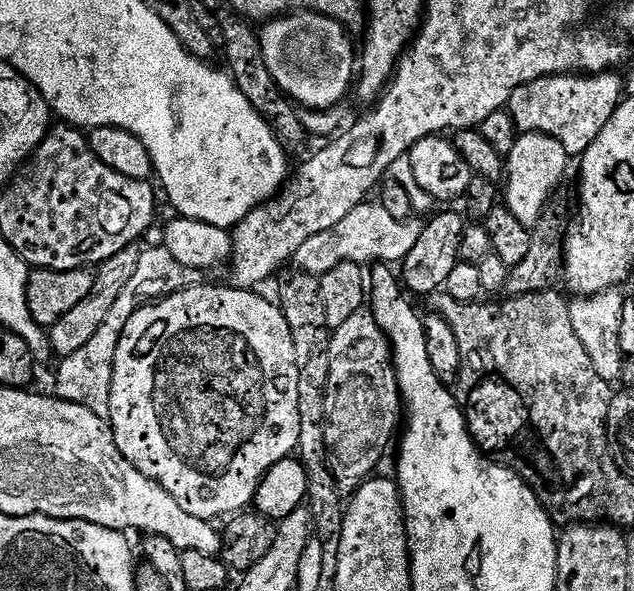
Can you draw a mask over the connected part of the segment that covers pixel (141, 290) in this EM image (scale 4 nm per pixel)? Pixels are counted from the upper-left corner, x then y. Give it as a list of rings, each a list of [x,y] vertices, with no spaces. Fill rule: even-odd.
[[[165,246],[143,249],[137,258],[136,271],[121,289],[120,296],[117,297],[116,303],[104,318],[103,324],[96,330],[95,335],[79,351],[59,361],[55,390],[57,397],[88,408],[100,422],[109,421],[115,352],[128,319],[131,318],[142,301],[166,297],[188,288],[200,288],[205,284],[206,276],[203,271],[190,269],[186,265],[180,264]]]

